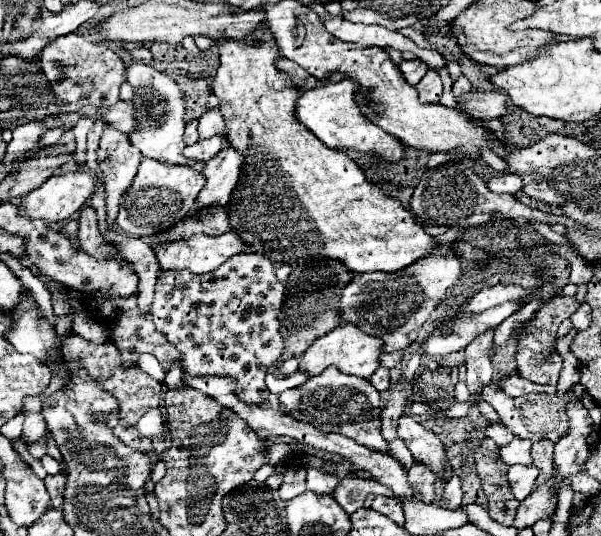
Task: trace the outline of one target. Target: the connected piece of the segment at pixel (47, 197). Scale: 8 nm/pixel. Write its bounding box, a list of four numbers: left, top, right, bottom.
[18,170,96,224]

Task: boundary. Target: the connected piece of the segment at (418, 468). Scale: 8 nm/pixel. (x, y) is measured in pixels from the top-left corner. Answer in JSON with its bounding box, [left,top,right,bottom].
[408,464,434,504]

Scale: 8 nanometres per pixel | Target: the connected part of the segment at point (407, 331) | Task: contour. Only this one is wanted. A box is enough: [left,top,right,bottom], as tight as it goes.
[336,236,462,352]

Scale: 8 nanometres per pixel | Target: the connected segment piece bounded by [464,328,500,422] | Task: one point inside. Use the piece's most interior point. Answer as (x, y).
(478, 361)

